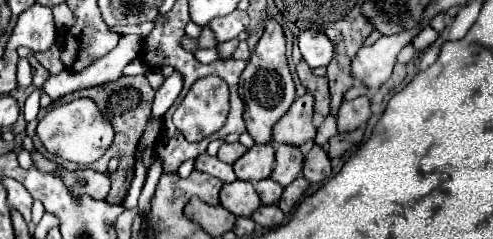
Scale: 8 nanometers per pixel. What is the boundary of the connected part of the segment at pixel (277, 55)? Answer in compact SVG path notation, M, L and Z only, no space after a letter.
M275 20L267 22L265 34L257 42L251 60L247 62L241 74L241 80L243 80L243 104L245 104L243 120L247 124L247 132L257 144L265 144L271 140L271 130L275 122L289 110L289 106L295 100L295 84L287 66L285 36L279 22Z

